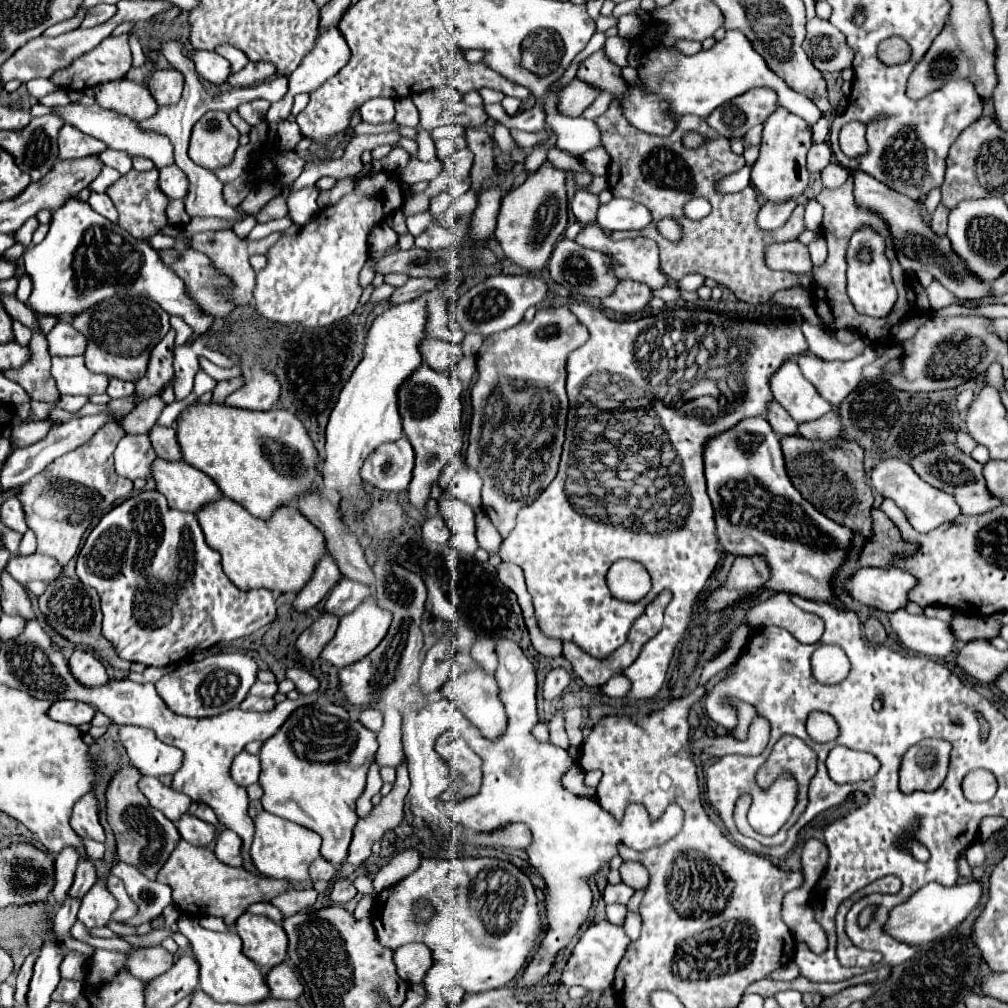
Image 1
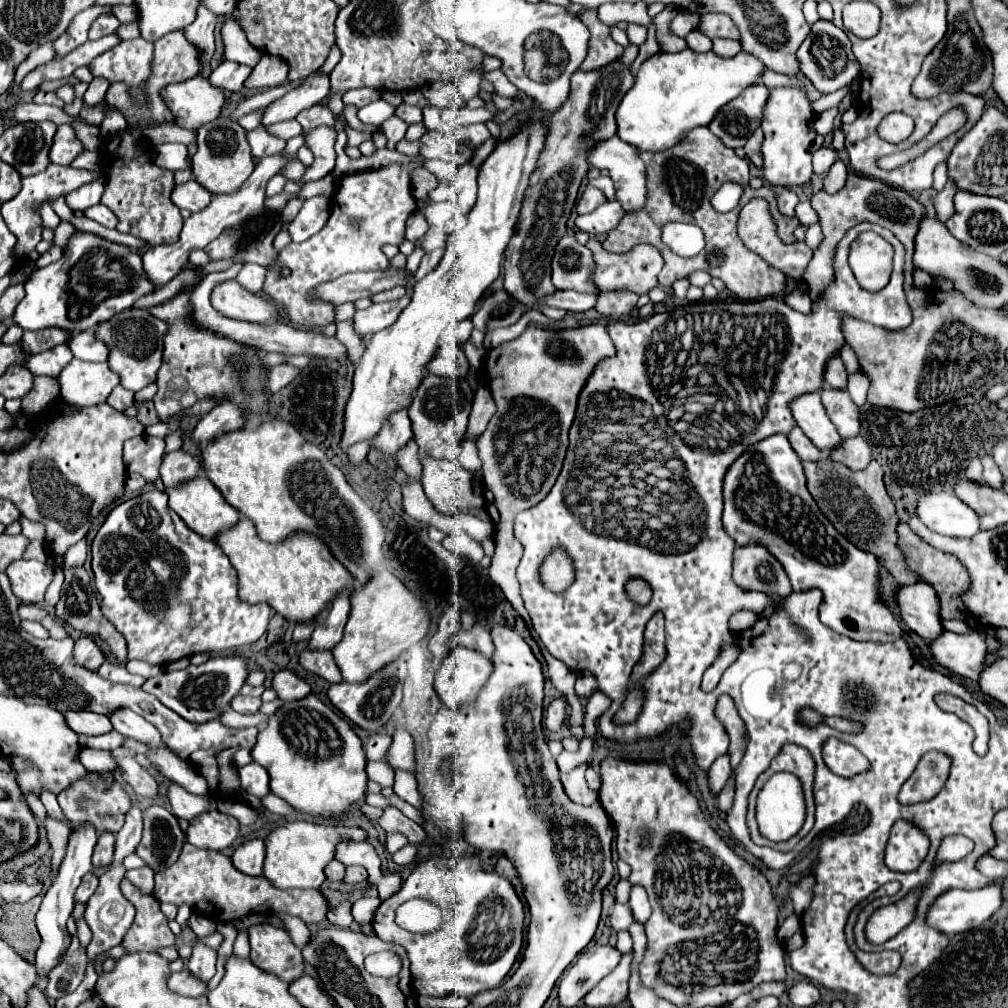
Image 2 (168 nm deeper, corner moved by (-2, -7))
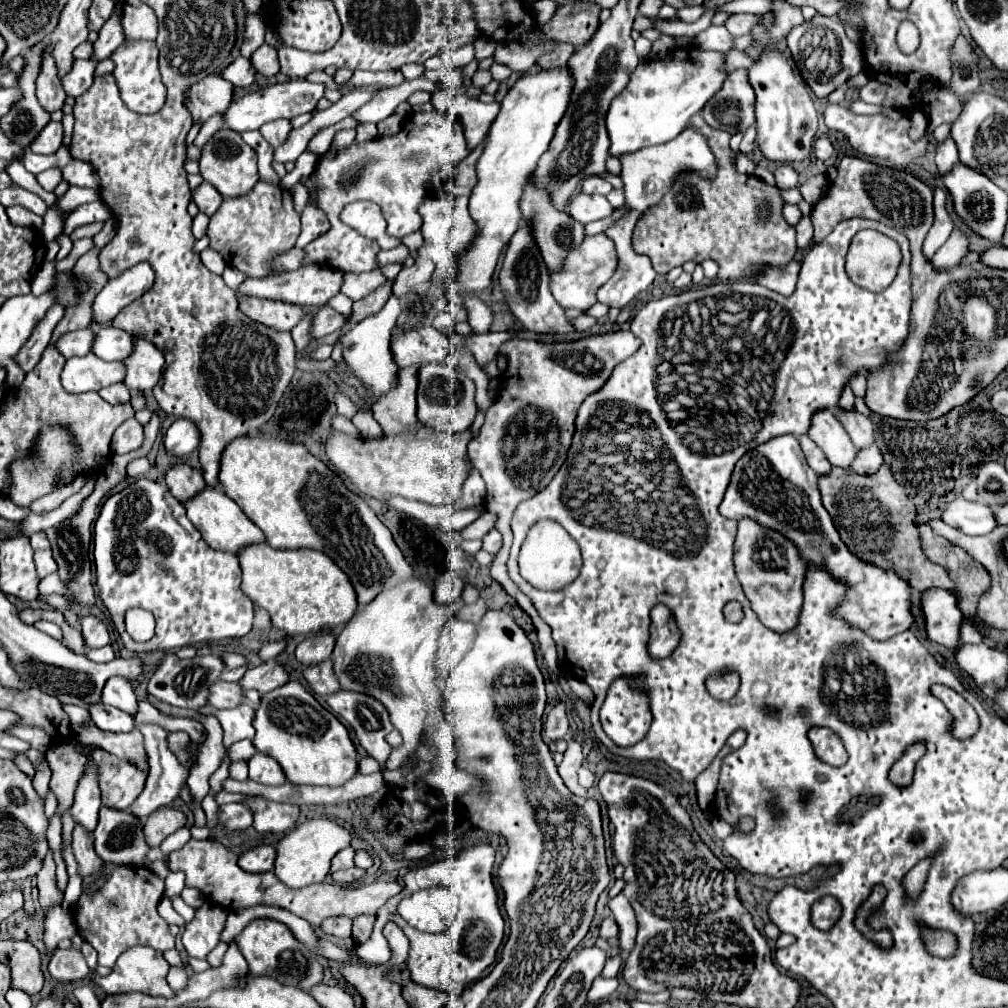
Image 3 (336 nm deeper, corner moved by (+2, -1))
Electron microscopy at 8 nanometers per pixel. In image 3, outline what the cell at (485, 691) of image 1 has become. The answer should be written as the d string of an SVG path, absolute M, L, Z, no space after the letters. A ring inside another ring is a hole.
M450 618L442 630L440 636L440 646L438 646L438 658L436 658L436 672L438 672L438 684L442 688L442 684L446 682L446 678L450 676L450 672L458 666L458 662L464 658L464 654L470 652L470 648L474 646L474 636L476 636L476 626L468 624L468 622L460 622L456 618Z

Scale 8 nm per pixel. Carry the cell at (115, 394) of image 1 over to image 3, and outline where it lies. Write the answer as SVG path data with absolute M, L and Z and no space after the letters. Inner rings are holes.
M122 382L104 388L104 390L100 392L100 396L102 396L106 402L110 402L110 404L122 404L122 402L128 402L128 400L130 400L130 392L128 392L128 388L126 388Z

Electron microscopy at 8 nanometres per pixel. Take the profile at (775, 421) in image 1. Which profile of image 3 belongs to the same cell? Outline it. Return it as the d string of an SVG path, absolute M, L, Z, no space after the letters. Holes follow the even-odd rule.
M802 434L798 436L800 440L800 446L802 446L802 452L806 456L806 462L808 466L816 472L816 474L828 474L828 470L832 468L830 462L826 462L826 456L822 454L822 450L818 446L814 446L814 442L808 438L808 434Z

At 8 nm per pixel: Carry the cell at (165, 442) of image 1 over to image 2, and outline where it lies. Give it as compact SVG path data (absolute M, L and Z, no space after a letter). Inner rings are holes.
M176 450L168 456L164 456L162 466L160 466L160 476L162 476L162 482L166 488L184 484L184 482L200 476L202 472L204 472L202 464L182 450Z

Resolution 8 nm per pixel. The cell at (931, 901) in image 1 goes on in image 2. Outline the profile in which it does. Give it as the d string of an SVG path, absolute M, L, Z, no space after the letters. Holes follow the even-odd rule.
M998 884L978 890L948 890L932 904L928 924L944 934L960 934L980 926L1002 906Z

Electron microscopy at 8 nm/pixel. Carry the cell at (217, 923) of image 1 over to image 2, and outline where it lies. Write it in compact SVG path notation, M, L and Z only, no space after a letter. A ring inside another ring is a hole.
M194 912L194 914L190 916L188 926L192 928L192 932L194 932L198 938L204 938L204 936L210 936L212 932L216 932L216 924L214 924L210 918L206 918L206 916L198 914L198 912Z

